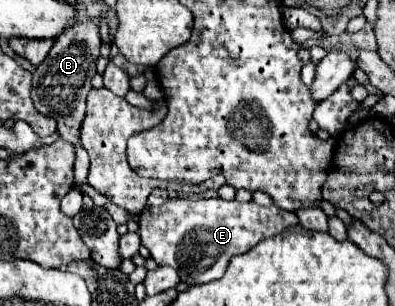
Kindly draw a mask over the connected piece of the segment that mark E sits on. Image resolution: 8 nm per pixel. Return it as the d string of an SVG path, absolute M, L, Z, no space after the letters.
M178 198L142 212L140 238L158 264L174 268L184 284L196 286L222 278L232 256L244 254L258 242L296 224L298 216L294 212L280 210L274 204L258 206L256 202L242 204L222 198Z

